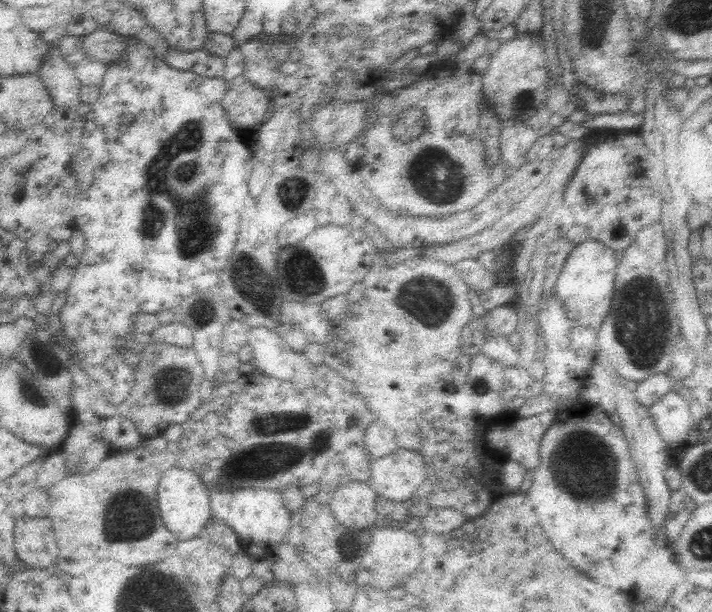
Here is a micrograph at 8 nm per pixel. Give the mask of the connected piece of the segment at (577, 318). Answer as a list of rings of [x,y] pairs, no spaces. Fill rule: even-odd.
[[[577,235],[576,246],[565,260],[555,282],[555,296],[558,296],[570,321],[597,330],[610,310],[614,298],[614,282],[618,253],[600,241]]]

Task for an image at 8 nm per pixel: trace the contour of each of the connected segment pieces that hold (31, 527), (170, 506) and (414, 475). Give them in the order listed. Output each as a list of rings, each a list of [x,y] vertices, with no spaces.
[[[27,515],[16,518],[13,538],[17,558],[26,566],[43,568],[56,563],[59,549],[50,518]]]
[[[176,466],[164,471],[157,486],[157,506],[164,525],[178,541],[193,540],[204,534],[203,529],[213,522],[208,504],[208,489],[193,472]]]
[[[398,447],[394,452],[374,459],[369,471],[368,483],[377,496],[394,502],[404,502],[415,494],[424,480],[424,456],[421,452]]]

